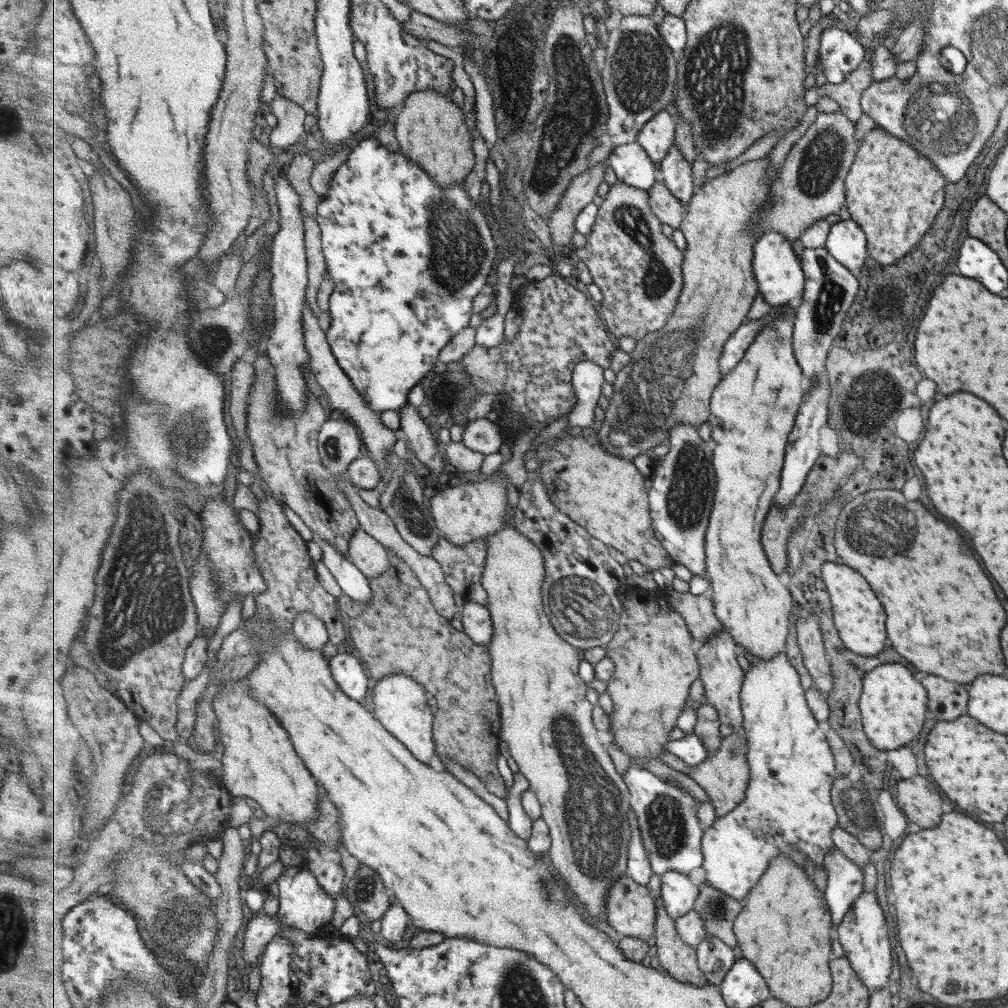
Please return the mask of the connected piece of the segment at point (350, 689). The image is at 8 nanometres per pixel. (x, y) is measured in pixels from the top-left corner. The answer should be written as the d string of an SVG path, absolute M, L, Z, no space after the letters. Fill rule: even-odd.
M339 649L337 655L329 659L331 673L335 681L347 696L355 701L365 700L369 692L369 676L365 672L364 664L353 654L347 654Z

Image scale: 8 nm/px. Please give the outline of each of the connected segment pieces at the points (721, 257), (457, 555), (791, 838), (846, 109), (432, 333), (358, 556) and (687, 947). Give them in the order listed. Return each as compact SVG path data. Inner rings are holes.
M765 156L747 161L696 188L680 228L687 240L687 251L683 263L686 284L679 305L664 328L637 339L631 361L616 374L613 385L608 389L615 393L609 392L609 410L605 412L603 425L596 434L607 452L633 461L641 454L645 455L646 450L664 444L675 425L687 423L698 427L710 420L712 397L723 377L722 352L731 335L745 324L745 317L751 312L753 300L760 292L754 269L754 247L759 239L749 229L752 222L760 220L757 213L767 205L771 185L777 176L778 170L769 170L769 158Z
M444 534L434 548L434 554L431 554L442 564L446 581L455 593L462 595L464 600L483 603L488 608L488 592L482 585L487 555L488 537L457 546Z
M787 651L780 652L773 660L759 660L750 666L742 689L743 734L748 738L748 759L751 781L745 801L727 816L717 817L702 838L704 863L698 876L704 877L709 886L736 898L745 900L751 888L761 880L768 869L767 864L775 857L788 854L799 866L805 868L807 856L813 866L823 866L825 854L834 847L833 828L837 816L830 801L830 788L835 778L833 756L827 748L825 736L817 728L817 719L811 713L802 676L787 658Z
M863 58L857 68L852 70L839 84L825 83L819 87L811 87L804 96L807 106L814 105L823 95L834 100L839 111L846 115L851 122L857 122L861 116L860 98L864 90L872 83L871 63Z
M369 138L357 145L348 161L337 170L331 182L329 196L319 204L316 220L322 231L322 247L328 273L335 281L335 292L330 298L332 320L326 332L333 354L373 410L380 413L384 410L397 411L410 402L410 392L434 369L435 363L439 362L441 350L451 342L450 338L469 326L471 316L474 315L471 307L475 306L475 296L488 289L489 274L495 270L497 262L497 244L493 228L487 220L481 202L478 204L469 198L465 182L441 188L418 162L410 159L403 151L389 150L378 139Z
M359 528L351 539L349 557L369 579L390 569L389 550L363 528Z
M661 896L656 902L656 909L658 910L656 946L659 966L680 981L695 986L707 986L710 980L699 964L698 947L683 942L683 938L677 932L677 919L667 912Z

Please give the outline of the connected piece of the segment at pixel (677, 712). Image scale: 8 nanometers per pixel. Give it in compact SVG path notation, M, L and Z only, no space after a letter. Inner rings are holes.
M629 586L623 590L622 597L620 629L614 634L610 645L605 647L607 657L613 659L615 664L615 672L606 691L614 701L613 715L609 716L613 743L631 756L631 760L649 757L663 762L662 754L669 752L665 744L672 741L670 732L675 726L678 727L678 719L691 698L691 686L700 679L698 655L693 650L695 640L686 618L670 605L669 589L632 590Z

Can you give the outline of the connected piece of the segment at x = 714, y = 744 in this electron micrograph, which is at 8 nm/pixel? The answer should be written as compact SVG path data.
M709 701L699 704L697 709L699 718L694 733L705 743L710 756L713 756L722 746L719 711Z

